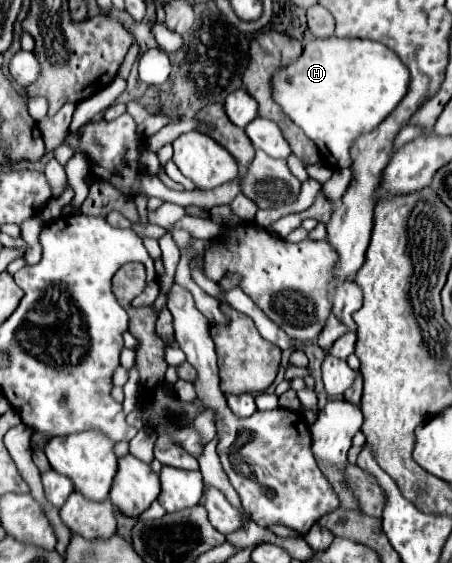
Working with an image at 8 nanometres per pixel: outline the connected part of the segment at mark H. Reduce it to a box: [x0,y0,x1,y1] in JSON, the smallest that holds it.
[274,36,408,170]

